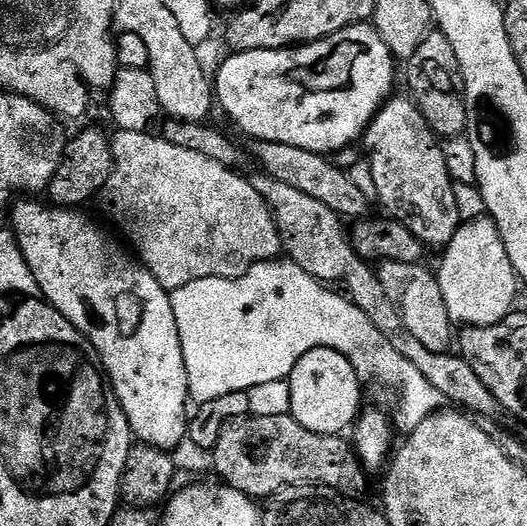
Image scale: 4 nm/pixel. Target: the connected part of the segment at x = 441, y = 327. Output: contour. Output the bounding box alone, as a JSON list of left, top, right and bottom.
[376,260,455,354]

